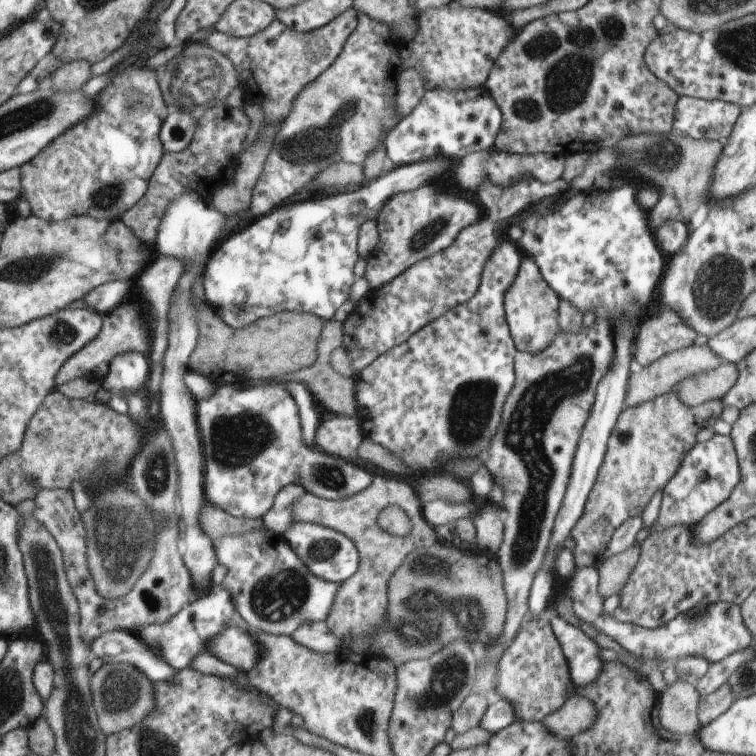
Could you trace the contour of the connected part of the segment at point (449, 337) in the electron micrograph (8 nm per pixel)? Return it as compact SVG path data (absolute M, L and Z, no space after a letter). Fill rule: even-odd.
M511 240L497 241L495 250L489 254L484 268L481 269L479 288L466 303L457 306L457 308L445 313L437 320L425 325L417 333L413 333L403 344L397 345L395 348L391 348L387 352L380 354L367 368L361 369L353 376L354 397L356 398L357 405L355 418L358 420L362 435L365 439L368 438L373 442L379 443L382 447L390 450L392 454L400 456L404 462L404 467L408 470L407 474L413 475L413 472L415 472L415 475L419 476L429 471L443 471L444 465L442 462L447 457L453 457L454 459L460 459L461 457L464 459L477 457L480 454L479 446L477 446L479 436L487 438L487 436L491 436L491 432L496 432L500 422L502 404L504 403L507 393L514 385L513 365L514 354L516 353L516 348L511 340L508 324L505 320L503 295L513 278L515 278L515 273L517 272L518 264L522 256L519 247Z

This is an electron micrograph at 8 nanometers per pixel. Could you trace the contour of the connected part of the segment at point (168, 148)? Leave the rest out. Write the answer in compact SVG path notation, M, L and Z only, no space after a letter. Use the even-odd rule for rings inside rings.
M195 105L193 116L187 111L182 112L171 109L171 113L162 126L160 137L164 143L164 150L167 153L178 153L184 151L195 138L198 129L198 119L204 115L201 105Z

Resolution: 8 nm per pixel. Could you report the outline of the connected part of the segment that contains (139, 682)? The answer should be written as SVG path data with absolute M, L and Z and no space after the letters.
M109 663L109 666L103 666L93 676L91 686L101 728L110 735L134 727L154 709L156 703L152 680L142 670L129 663Z

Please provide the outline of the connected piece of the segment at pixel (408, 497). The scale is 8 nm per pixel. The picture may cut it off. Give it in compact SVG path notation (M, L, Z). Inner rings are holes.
M373 477L366 489L340 501L325 500L305 492L295 504L294 524L305 521L332 528L350 538L359 551L359 568L347 580L338 583L335 600L323 620L343 644L363 633L370 635L373 629L380 627L386 618L388 578L416 546L430 546L435 541L433 527L423 522L422 512L417 510L419 502L411 486L401 480L393 480L397 478ZM389 504L397 504L400 511L408 516L409 535L400 537L388 534L377 526L377 514Z

